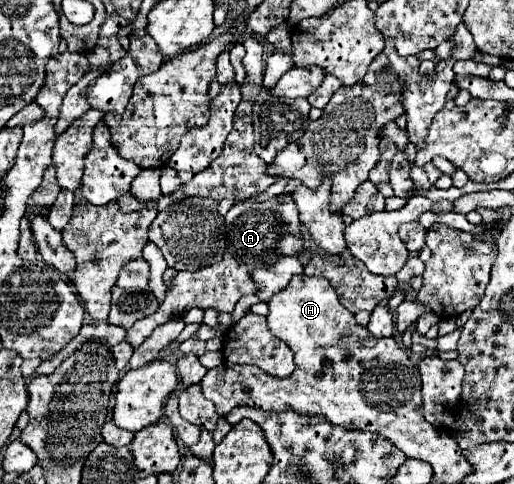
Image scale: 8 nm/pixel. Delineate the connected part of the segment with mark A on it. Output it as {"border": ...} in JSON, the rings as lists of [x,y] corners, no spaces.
{"border":[[[287,195],[283,203],[279,201],[279,197],[273,197],[263,203],[257,203],[253,199],[239,201],[225,215],[225,227],[227,227],[227,253],[223,261],[195,273],[177,273],[177,277],[173,279],[173,287],[169,287],[161,307],[153,315],[137,321],[131,329],[125,331],[125,341],[133,349],[137,349],[153,333],[157,325],[177,319],[179,315],[185,315],[193,307],[201,307],[201,309],[213,307],[217,311],[231,313],[235,309],[235,303],[243,295],[257,293],[255,283],[251,281],[253,269],[269,265],[271,261],[275,261],[277,253],[297,255],[299,251],[303,251],[303,241],[299,237],[301,223],[291,195]]]}

